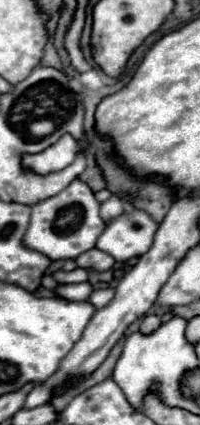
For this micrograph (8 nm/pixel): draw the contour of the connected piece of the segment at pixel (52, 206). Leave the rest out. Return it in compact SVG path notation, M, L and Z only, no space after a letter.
M75 179L55 197L49 197L31 207L31 221L23 237L23 245L47 255L51 261L77 259L81 253L95 247L103 229L105 221L99 217L99 201L93 197L93 191L83 181Z

